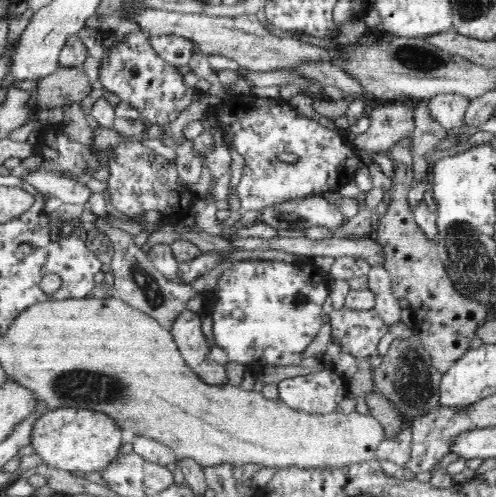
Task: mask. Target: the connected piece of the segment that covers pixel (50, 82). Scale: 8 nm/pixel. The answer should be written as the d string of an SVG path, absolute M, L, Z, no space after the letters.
M59 67L56 72L37 81L37 109L80 103L93 88L82 68Z

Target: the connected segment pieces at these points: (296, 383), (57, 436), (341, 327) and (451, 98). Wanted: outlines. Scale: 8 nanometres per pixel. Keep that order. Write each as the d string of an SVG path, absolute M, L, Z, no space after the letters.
M332 368L285 378L277 384L279 399L296 411L308 414L332 413L340 402L347 399L347 380Z
M76 408L48 409L42 418L36 420L32 428L31 445L45 464L57 469L91 473L104 472L118 458L118 449L122 444L122 430L106 414Z
M346 304L340 310L333 310L327 321L331 324L331 339L336 340L342 350L346 350L357 360L368 361L378 367L383 357L377 351L380 338L388 332L375 308L372 310L350 310Z
M454 93L433 96L427 102L432 118L447 130L462 126L470 99Z

